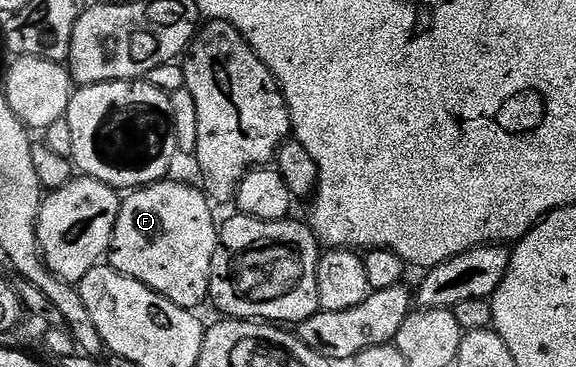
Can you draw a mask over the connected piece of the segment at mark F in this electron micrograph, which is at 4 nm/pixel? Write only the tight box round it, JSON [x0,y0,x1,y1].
[107,180,218,311]

